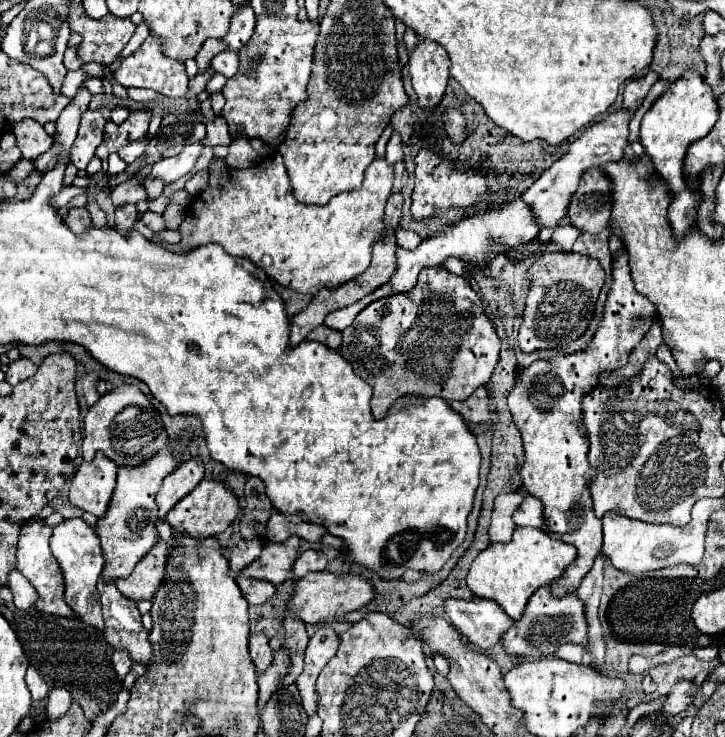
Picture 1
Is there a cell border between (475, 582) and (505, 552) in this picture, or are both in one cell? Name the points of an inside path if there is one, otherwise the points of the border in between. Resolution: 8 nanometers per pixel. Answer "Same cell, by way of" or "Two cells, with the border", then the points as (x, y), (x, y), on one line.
Same cell, by way of (482, 565)

